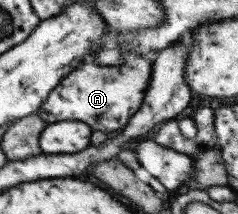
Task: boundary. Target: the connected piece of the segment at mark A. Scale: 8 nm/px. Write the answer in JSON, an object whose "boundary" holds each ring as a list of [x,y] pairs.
{"boundary":[[[128,53],[119,55],[124,61],[121,65],[81,63],[49,91],[47,98],[35,110],[37,116],[47,125],[59,121],[79,121],[84,122],[92,131],[107,133],[122,129],[129,117],[141,106],[150,78],[150,62],[154,56]]]}

